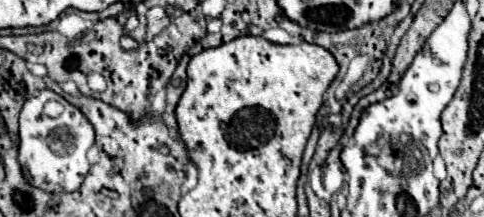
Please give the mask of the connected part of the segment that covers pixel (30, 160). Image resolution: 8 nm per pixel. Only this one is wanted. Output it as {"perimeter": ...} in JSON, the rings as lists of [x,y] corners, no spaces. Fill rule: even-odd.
{"perimeter":[[[41,91],[39,95],[25,101],[19,113],[19,165],[23,177],[33,185],[47,193],[53,193],[53,187],[61,187],[63,191],[75,191],[85,175],[89,173],[89,161],[85,157],[87,149],[95,143],[95,131],[87,117],[67,103],[55,91]],[[47,101],[59,101],[63,105],[63,113],[53,119],[43,113],[43,105]]]}

